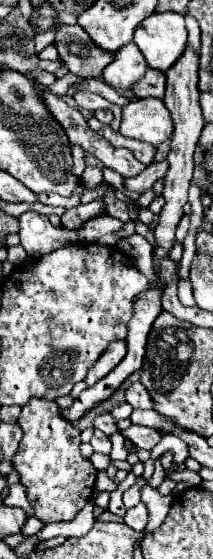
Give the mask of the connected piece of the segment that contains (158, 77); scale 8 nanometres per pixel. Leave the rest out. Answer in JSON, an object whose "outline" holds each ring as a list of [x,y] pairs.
{"outline":[[[149,68],[145,72],[145,76],[133,86],[133,92],[137,94],[137,98],[159,98],[163,100],[163,92],[165,92],[165,74],[163,72],[155,72],[153,68]]]}

